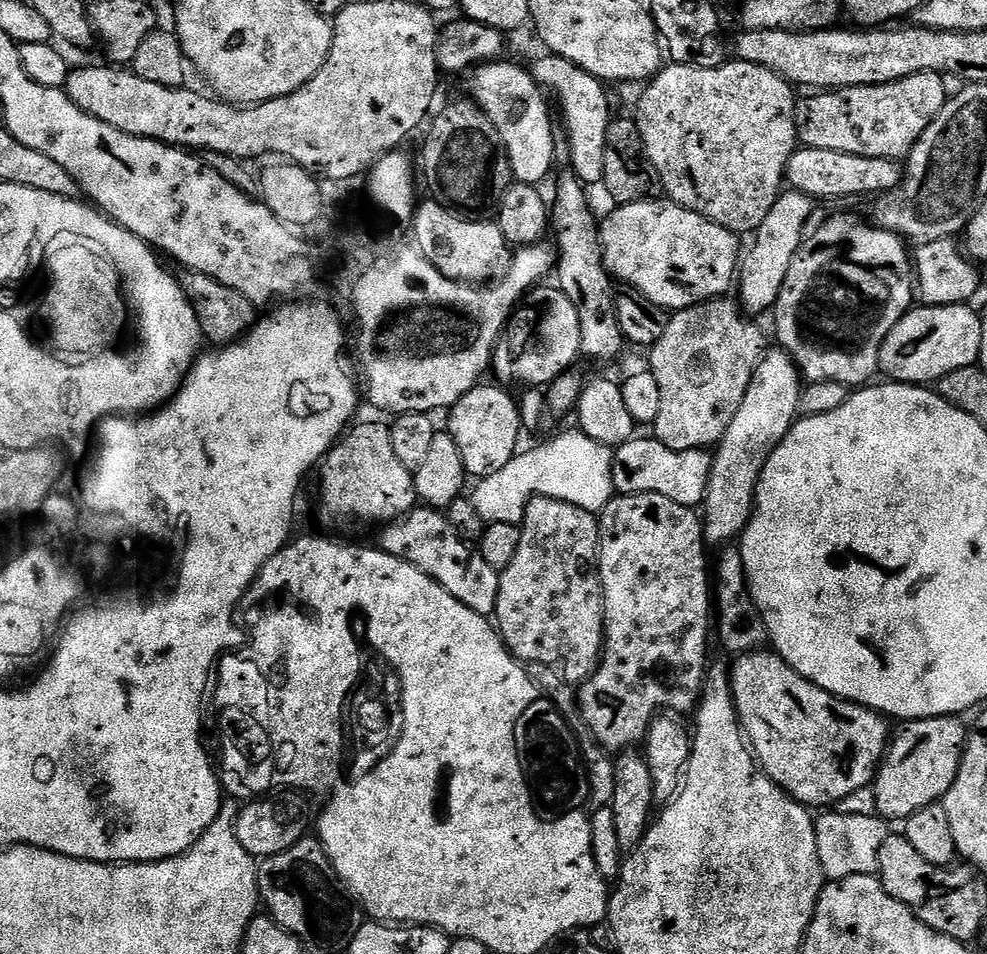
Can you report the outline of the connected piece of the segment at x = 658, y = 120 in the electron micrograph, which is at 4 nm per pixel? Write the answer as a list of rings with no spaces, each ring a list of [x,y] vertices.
[[[733,59],[716,68],[669,63],[647,81],[646,87],[634,119],[667,199],[731,232],[755,233],[780,197],[788,163],[798,147],[798,96],[792,93],[793,85],[774,74],[774,70],[766,70],[766,66]]]

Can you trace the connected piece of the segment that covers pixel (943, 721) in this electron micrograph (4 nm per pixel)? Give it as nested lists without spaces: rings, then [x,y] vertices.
[[[959,715],[931,716],[925,720],[905,720],[895,725],[890,743],[871,785],[876,795],[877,813],[885,821],[903,822],[918,810],[931,804],[939,804],[954,786],[960,763],[964,757],[964,745],[968,742],[969,729]]]

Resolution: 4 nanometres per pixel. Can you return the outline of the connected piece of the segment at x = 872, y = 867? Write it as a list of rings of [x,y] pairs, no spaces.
[[[828,810],[815,817],[818,858],[829,881],[870,876],[878,869],[878,850],[890,835],[890,828],[879,815],[842,814],[838,810]]]

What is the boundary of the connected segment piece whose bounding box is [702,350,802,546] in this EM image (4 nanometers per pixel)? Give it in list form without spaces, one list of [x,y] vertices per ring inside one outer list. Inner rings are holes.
[[[768,350],[761,355],[754,378],[750,378],[746,398],[742,398],[742,406],[738,414],[734,414],[734,422],[730,422],[715,449],[708,492],[704,495],[702,505],[704,538],[709,545],[727,545],[743,533],[752,517],[752,505],[756,502],[756,487],[762,470],[770,454],[782,442],[782,438],[786,438],[798,419],[801,374],[787,352],[775,351]]]

